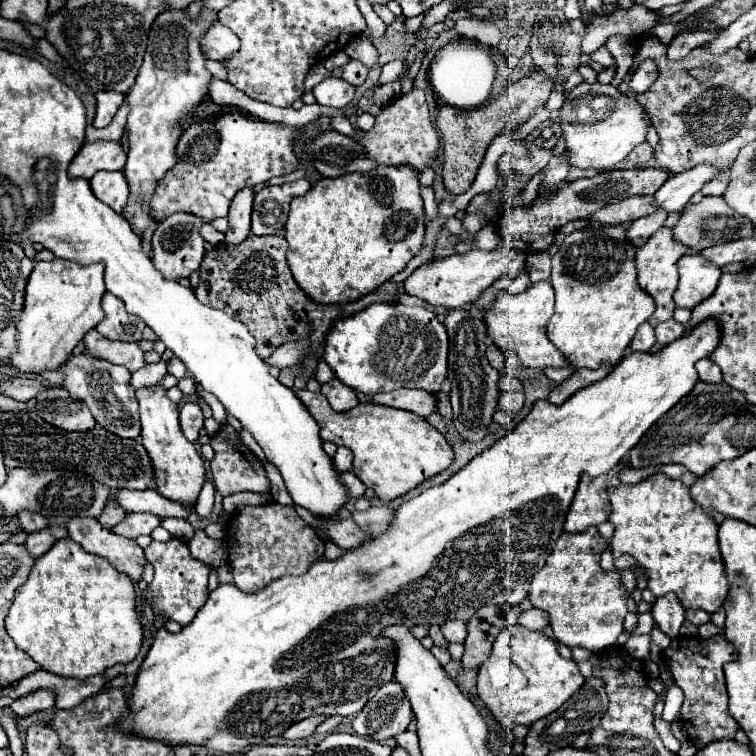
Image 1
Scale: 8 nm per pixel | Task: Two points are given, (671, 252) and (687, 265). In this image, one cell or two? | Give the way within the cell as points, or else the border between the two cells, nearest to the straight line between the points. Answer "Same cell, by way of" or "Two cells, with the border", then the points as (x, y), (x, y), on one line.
Two cells, with the border (677, 307), (673, 299), (679, 280), (677, 263), (684, 254), (692, 252)

